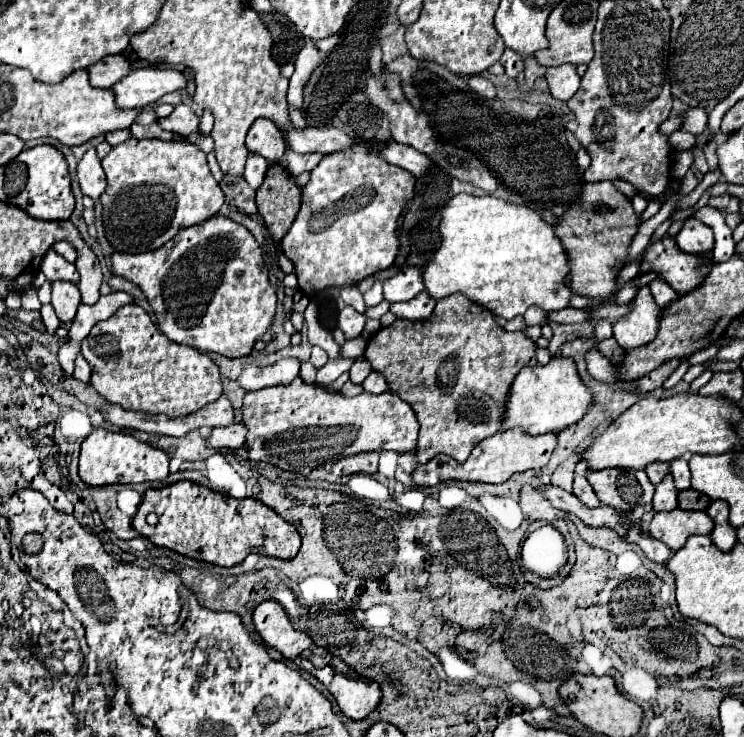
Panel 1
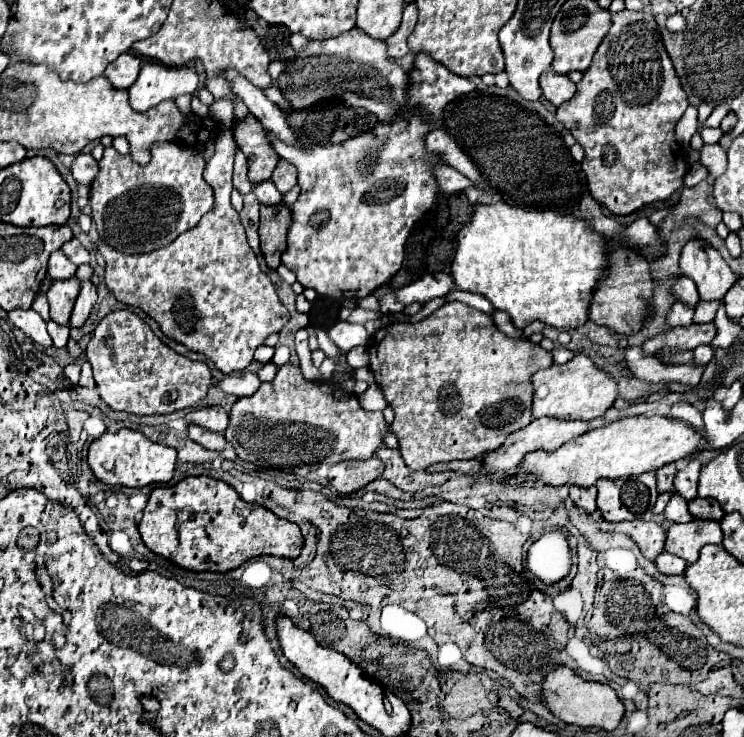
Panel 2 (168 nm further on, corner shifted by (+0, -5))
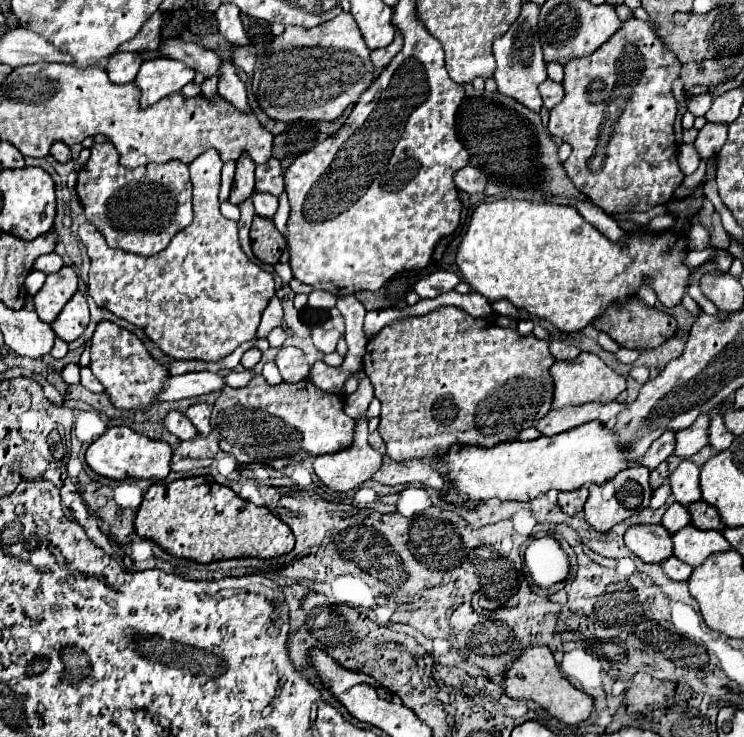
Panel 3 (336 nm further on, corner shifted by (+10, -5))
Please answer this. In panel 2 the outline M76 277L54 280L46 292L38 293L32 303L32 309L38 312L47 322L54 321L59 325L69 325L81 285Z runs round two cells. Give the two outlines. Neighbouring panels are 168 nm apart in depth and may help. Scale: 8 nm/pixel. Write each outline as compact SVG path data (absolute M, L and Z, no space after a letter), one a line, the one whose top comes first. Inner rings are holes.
M73 276L70 279L54 280L46 290L51 321L59 325L69 325L74 302L80 293L80 284L80 281Z
M45 292L38 293L38 296L35 298L36 299L34 299L31 308L38 312L38 314L40 314L40 316L42 316L47 322L51 321L49 314L49 301L48 298L46 298Z

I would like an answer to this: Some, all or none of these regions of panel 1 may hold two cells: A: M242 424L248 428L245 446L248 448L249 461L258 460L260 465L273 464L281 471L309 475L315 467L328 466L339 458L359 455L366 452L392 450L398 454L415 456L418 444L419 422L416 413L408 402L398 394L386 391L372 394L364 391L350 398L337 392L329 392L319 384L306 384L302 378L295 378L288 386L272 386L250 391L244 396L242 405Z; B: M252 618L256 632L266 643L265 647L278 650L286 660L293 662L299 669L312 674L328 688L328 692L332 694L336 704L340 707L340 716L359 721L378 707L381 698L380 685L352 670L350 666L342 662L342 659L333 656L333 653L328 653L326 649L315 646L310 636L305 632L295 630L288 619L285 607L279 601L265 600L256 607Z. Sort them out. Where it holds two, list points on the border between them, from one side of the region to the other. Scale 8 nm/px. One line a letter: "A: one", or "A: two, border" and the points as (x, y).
A: one
B: one

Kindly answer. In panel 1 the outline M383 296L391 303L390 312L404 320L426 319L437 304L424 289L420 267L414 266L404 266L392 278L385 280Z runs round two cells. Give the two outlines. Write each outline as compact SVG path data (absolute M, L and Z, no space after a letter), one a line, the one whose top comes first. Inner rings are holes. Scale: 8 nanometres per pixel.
M404 266L396 275L383 282L384 300L390 303L410 301L423 291L420 267Z
M423 291L410 301L391 303L389 310L398 319L423 320L431 316L436 304L436 301L432 300L426 291Z

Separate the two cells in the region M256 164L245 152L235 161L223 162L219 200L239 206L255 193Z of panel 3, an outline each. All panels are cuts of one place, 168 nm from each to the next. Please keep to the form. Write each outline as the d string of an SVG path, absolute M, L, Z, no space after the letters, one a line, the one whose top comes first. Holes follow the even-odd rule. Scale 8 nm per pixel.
M245 152L236 160L235 179L230 190L229 203L239 206L255 193L256 164Z
M228 160L223 162L221 169L221 189L219 192L219 200L221 202L229 202L230 190L235 179L236 163Z

